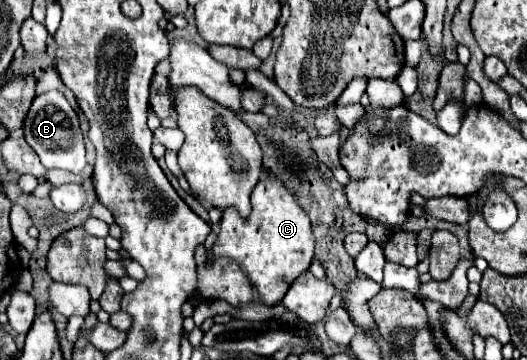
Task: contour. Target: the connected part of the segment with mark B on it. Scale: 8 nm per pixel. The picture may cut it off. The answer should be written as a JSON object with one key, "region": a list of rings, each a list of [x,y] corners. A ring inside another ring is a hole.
{"region":[[[50,90],[46,94],[36,96],[32,100],[30,112],[28,112],[22,128],[24,128],[26,142],[40,156],[40,162],[46,168],[60,168],[60,170],[68,170],[72,174],[80,174],[84,170],[86,150],[84,150],[84,138],[82,138],[82,130],[80,130],[80,122],[78,122],[74,108],[70,106],[70,102],[64,98],[62,92]],[[62,144],[70,144],[70,146],[62,148]]]}

